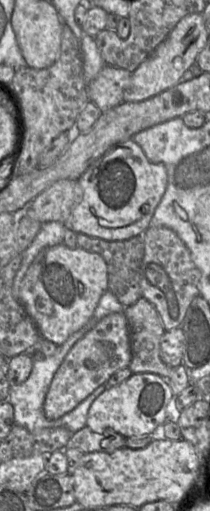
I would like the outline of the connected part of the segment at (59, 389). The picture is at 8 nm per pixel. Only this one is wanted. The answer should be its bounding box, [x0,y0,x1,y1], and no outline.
[43,312,131,420]

